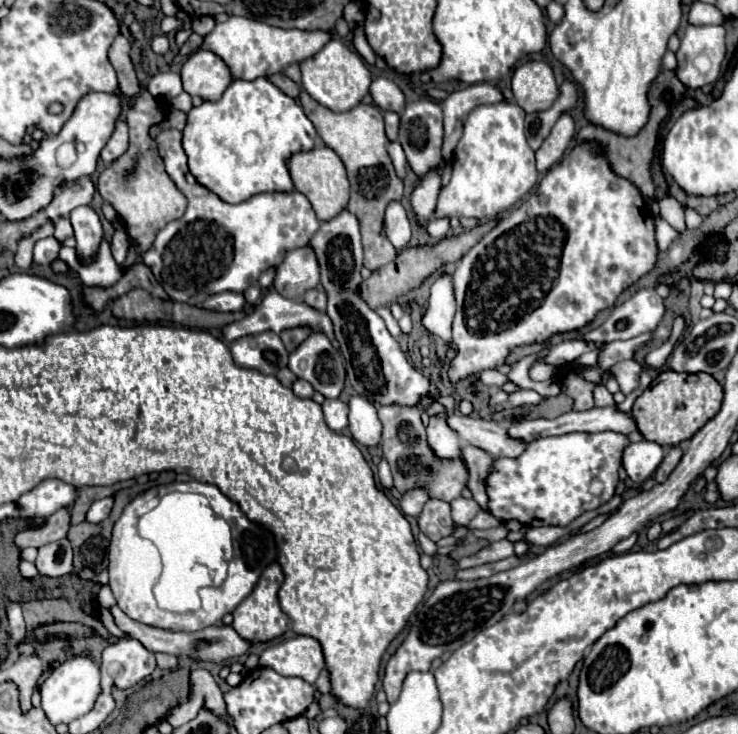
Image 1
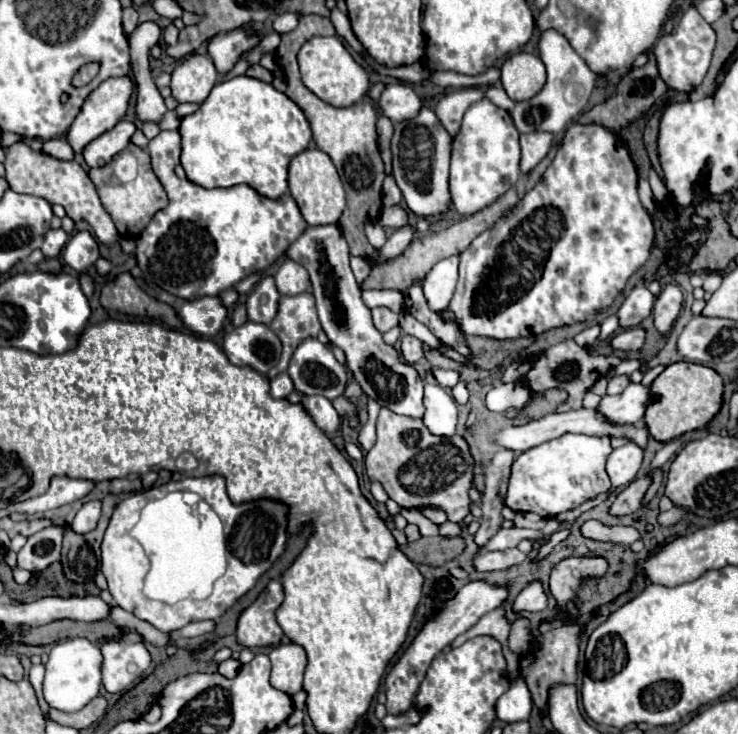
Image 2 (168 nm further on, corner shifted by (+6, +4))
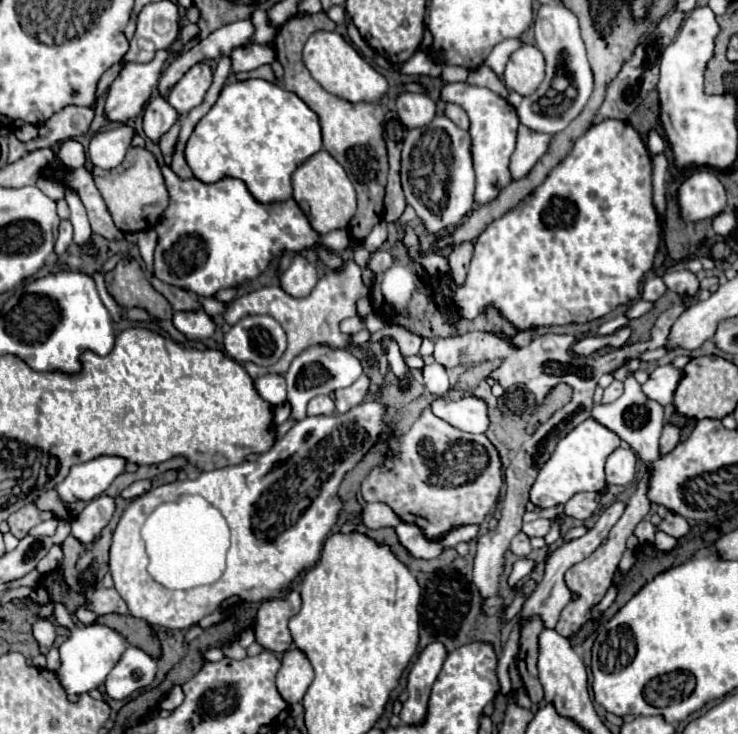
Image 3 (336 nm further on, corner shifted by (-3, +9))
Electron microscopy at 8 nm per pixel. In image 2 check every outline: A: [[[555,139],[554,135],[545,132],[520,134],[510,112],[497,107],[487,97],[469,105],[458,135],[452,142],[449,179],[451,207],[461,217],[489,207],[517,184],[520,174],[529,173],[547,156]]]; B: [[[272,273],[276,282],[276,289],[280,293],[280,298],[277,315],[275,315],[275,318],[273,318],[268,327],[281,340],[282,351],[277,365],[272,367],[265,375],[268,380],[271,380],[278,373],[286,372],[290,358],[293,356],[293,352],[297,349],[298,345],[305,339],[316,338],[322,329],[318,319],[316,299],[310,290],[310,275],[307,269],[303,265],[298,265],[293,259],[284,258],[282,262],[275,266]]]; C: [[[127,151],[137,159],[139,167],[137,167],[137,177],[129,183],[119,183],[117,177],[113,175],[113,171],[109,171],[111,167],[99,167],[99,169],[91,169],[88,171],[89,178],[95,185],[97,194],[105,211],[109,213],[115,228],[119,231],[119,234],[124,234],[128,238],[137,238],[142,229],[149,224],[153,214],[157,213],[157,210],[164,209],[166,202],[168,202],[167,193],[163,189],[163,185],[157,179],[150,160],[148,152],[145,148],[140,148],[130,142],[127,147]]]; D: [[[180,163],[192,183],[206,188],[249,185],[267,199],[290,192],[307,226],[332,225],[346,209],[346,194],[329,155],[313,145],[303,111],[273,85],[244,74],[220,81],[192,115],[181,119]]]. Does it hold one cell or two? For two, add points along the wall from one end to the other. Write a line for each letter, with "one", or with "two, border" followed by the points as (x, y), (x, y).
A: two, border (520, 134), (518, 136), (520, 158), (517, 161), (517, 168), (520, 173)
B: two, border (309, 290), (296, 295), (280, 296)
C: one
D: two, border (312, 145), (299, 152), (288, 163), (288, 191)

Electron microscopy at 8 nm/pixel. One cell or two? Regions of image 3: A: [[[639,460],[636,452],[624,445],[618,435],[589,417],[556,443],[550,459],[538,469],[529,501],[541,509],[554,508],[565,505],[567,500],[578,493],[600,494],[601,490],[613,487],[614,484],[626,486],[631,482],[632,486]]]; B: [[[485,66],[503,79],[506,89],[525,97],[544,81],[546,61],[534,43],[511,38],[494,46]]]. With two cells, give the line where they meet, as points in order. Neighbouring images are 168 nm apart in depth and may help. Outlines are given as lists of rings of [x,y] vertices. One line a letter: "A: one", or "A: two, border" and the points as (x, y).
A: two, border (624, 445), (619, 446), (605, 460), (605, 480), (610, 486)
B: two, border (524, 42), (509, 56), (502, 77)

